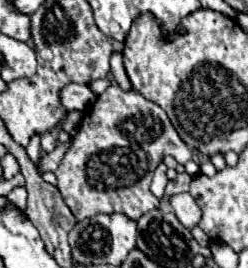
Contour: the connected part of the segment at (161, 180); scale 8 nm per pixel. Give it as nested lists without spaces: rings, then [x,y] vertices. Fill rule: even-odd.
[[[159,164],[157,170],[155,170],[155,178],[151,182],[151,192],[157,196],[157,198],[163,198],[165,194],[165,186],[167,186],[167,176],[165,176],[165,164]]]

